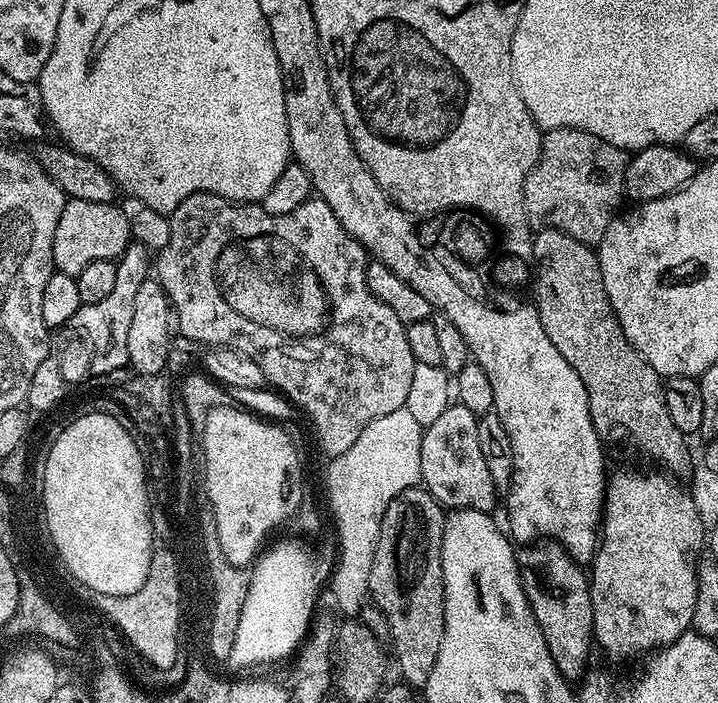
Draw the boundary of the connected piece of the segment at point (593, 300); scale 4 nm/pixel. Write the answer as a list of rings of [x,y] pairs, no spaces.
[[[541,227],[533,235],[530,247],[532,256],[536,259],[534,306],[538,310],[542,330],[546,330],[550,342],[554,342],[554,347],[558,349],[558,354],[562,354],[562,358],[566,358],[566,362],[574,366],[574,374],[582,378],[582,386],[586,386],[590,418],[594,422],[598,438],[608,446],[625,444],[636,452],[645,452],[650,459],[661,464],[657,464],[661,469],[680,474],[676,472],[682,471],[688,464],[685,433],[680,432],[678,426],[674,426],[674,421],[666,411],[664,380],[656,373],[654,366],[650,366],[650,362],[646,362],[646,358],[642,358],[640,351],[628,341],[610,306],[610,298],[602,282],[599,255],[589,245],[578,242],[578,238],[570,238],[570,234],[562,234],[558,230],[545,227]]]

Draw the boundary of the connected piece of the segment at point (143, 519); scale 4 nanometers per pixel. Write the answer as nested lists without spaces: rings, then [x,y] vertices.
[[[85,411],[49,443],[42,469],[42,499],[46,504],[49,536],[78,582],[111,596],[134,594],[146,582],[150,570],[152,522],[144,460],[138,452],[137,437],[122,428],[108,414]]]

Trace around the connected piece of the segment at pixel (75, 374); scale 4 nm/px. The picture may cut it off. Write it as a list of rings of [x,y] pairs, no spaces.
[[[129,243],[128,249],[116,261],[116,269],[118,274],[114,281],[114,291],[107,298],[102,298],[102,302],[81,304],[78,314],[74,314],[70,322],[66,322],[51,333],[46,358],[42,358],[42,366],[34,370],[34,378],[30,382],[26,404],[33,413],[50,411],[67,394],[71,384],[76,384],[79,380],[88,380],[91,376],[100,376],[103,372],[112,372],[115,368],[125,367],[128,364],[126,342],[130,338],[130,318],[134,318],[134,297],[138,295],[142,282],[150,276],[149,250],[139,243]]]

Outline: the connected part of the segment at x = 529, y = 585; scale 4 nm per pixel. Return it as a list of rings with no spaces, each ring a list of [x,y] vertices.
[[[540,538],[521,547],[516,554],[516,563],[520,565],[524,593],[530,602],[530,610],[534,610],[534,618],[538,618],[538,626],[550,650],[550,658],[554,658],[565,680],[579,681],[589,671],[588,655],[594,649],[594,614],[589,573],[576,563],[557,540],[551,538]]]

